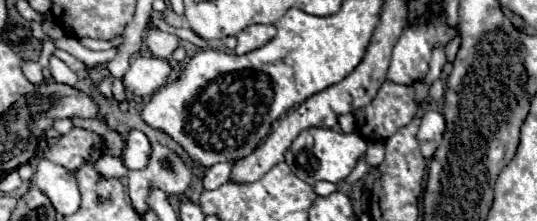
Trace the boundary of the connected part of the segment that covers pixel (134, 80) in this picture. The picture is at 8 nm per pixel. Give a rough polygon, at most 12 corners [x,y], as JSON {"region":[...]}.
{"region":[[138,56],[122,78],[126,92],[152,96],[170,74],[168,60]]}

